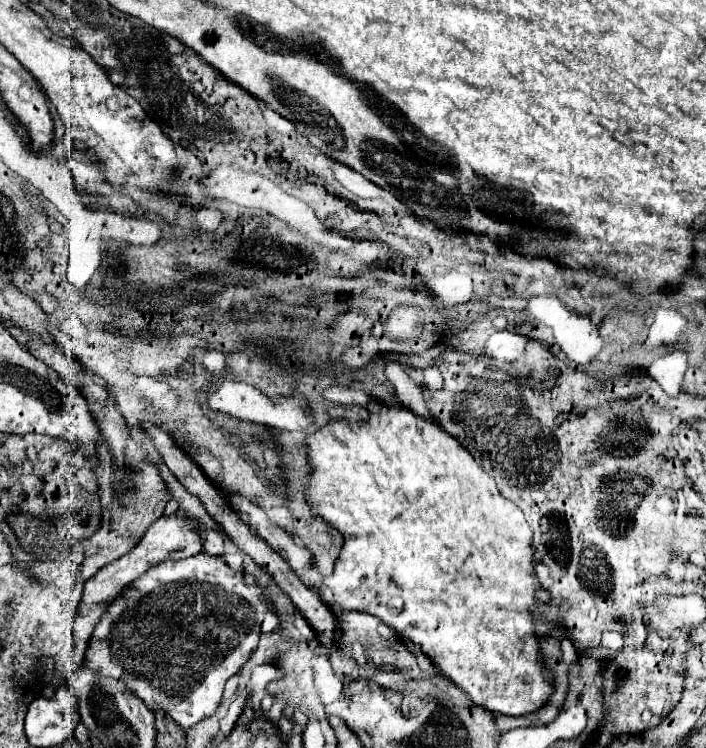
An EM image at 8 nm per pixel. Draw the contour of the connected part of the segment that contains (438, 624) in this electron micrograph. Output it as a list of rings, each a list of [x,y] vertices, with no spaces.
[[[371,399],[371,403],[363,405],[363,409],[367,409],[369,413],[367,421],[351,421],[347,417],[331,419],[327,425],[307,435],[307,447],[309,447],[307,463],[311,467],[311,475],[309,475],[309,485],[305,489],[305,501],[313,515],[321,515],[323,519],[329,521],[333,529],[337,529],[343,535],[343,547],[337,557],[333,577],[313,581],[313,575],[309,577],[305,575],[305,585],[309,585],[319,595],[323,591],[333,593],[333,597],[321,595],[321,601],[331,609],[359,609],[377,615],[383,623],[399,631],[403,637],[411,639],[445,677],[449,677],[457,687],[461,687],[471,697],[475,705],[483,705],[489,711],[513,715],[513,717],[537,711],[553,693],[551,687],[553,681],[551,675],[545,671],[543,655],[539,651],[535,631],[533,631],[531,607],[535,605],[535,593],[537,589],[541,589],[541,583],[535,575],[537,563],[531,547],[533,531],[525,521],[521,509],[499,493],[495,481],[475,463],[471,453],[455,437],[451,437],[433,417],[421,417],[405,407],[381,399]]]

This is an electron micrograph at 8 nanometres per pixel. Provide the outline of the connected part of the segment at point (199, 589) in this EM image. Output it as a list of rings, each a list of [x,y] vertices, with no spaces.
[[[201,551],[185,561],[163,561],[131,583],[103,613],[85,653],[87,665],[103,671],[103,675],[123,679],[135,695],[143,697],[151,711],[161,709],[187,731],[191,725],[215,713],[225,681],[233,677],[255,651],[263,615],[273,611],[271,603],[261,599],[261,593],[259,587],[247,587],[243,573],[235,573],[217,555]]]

